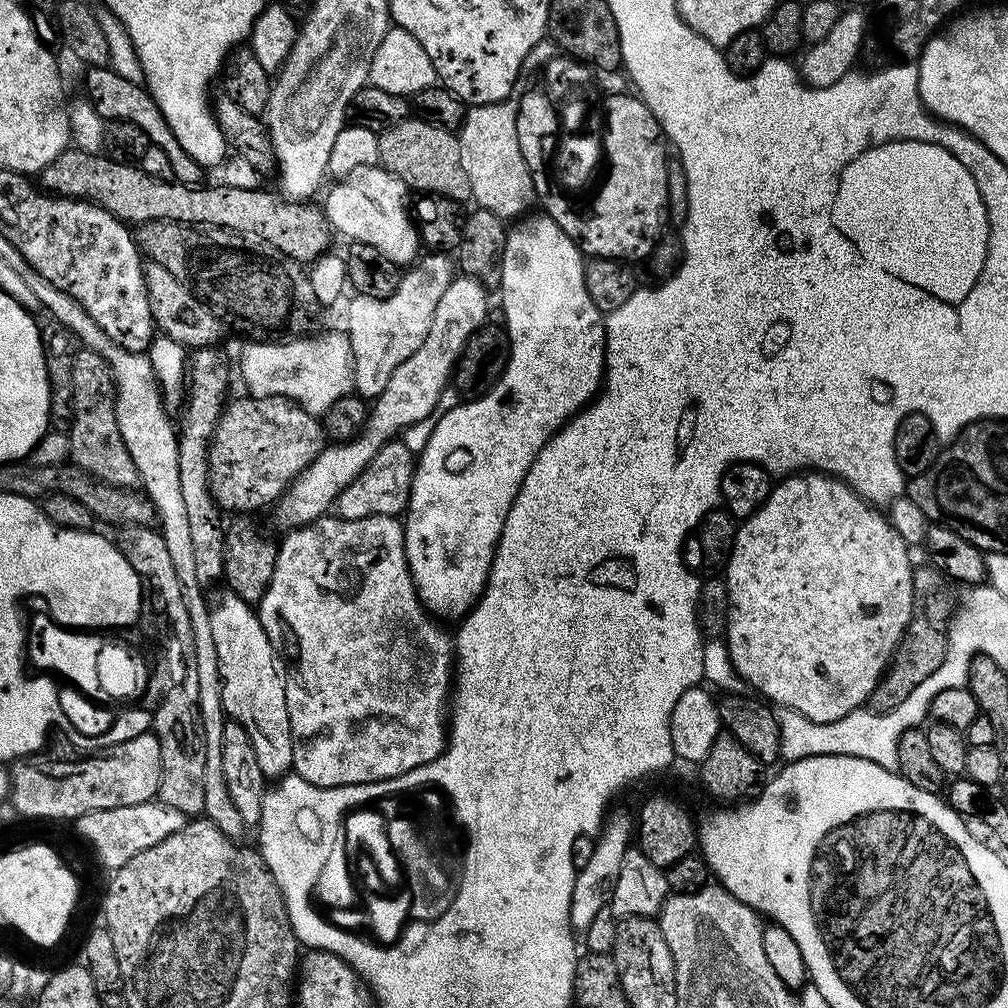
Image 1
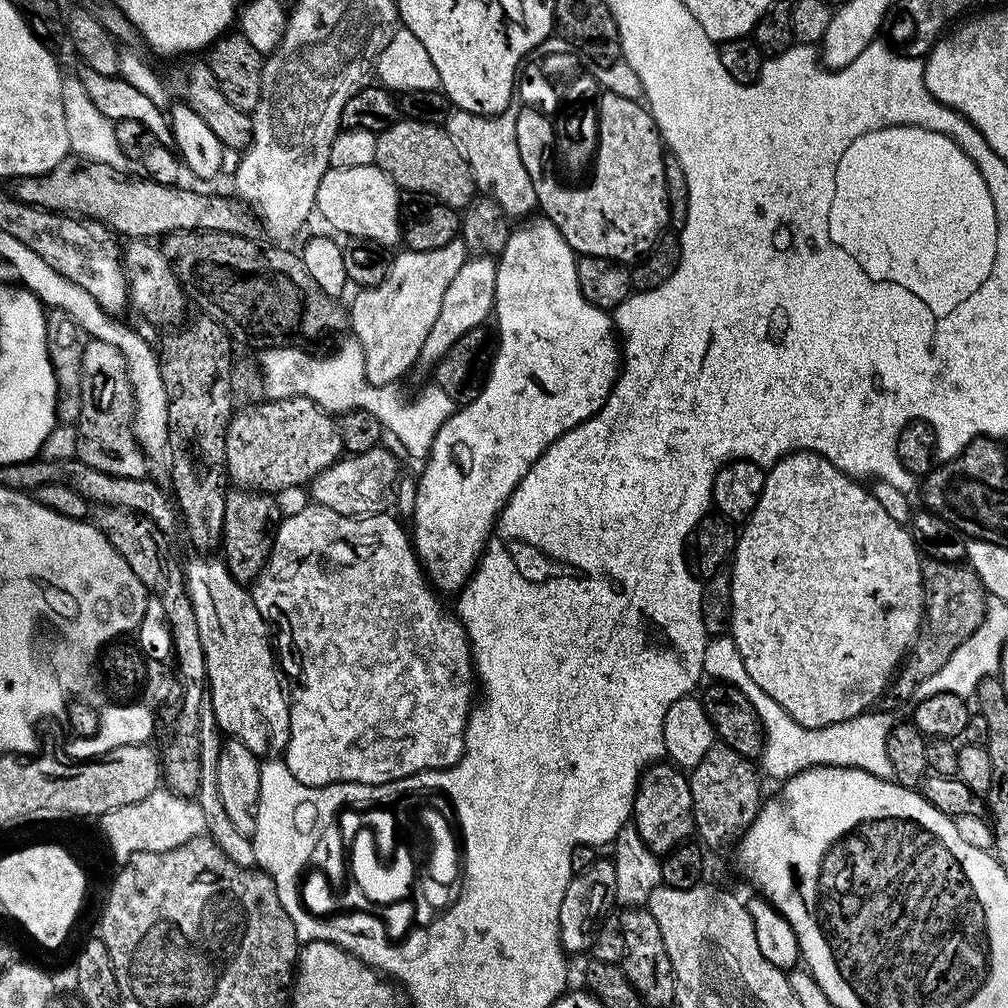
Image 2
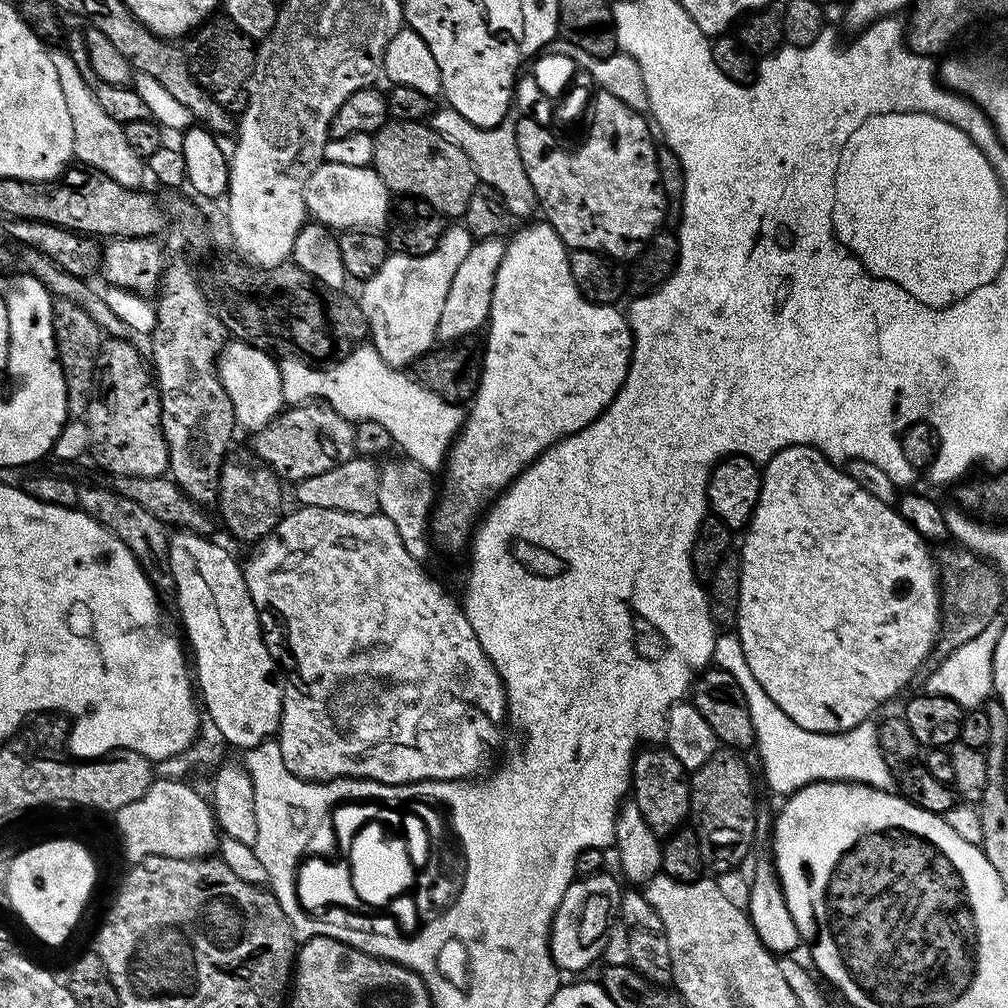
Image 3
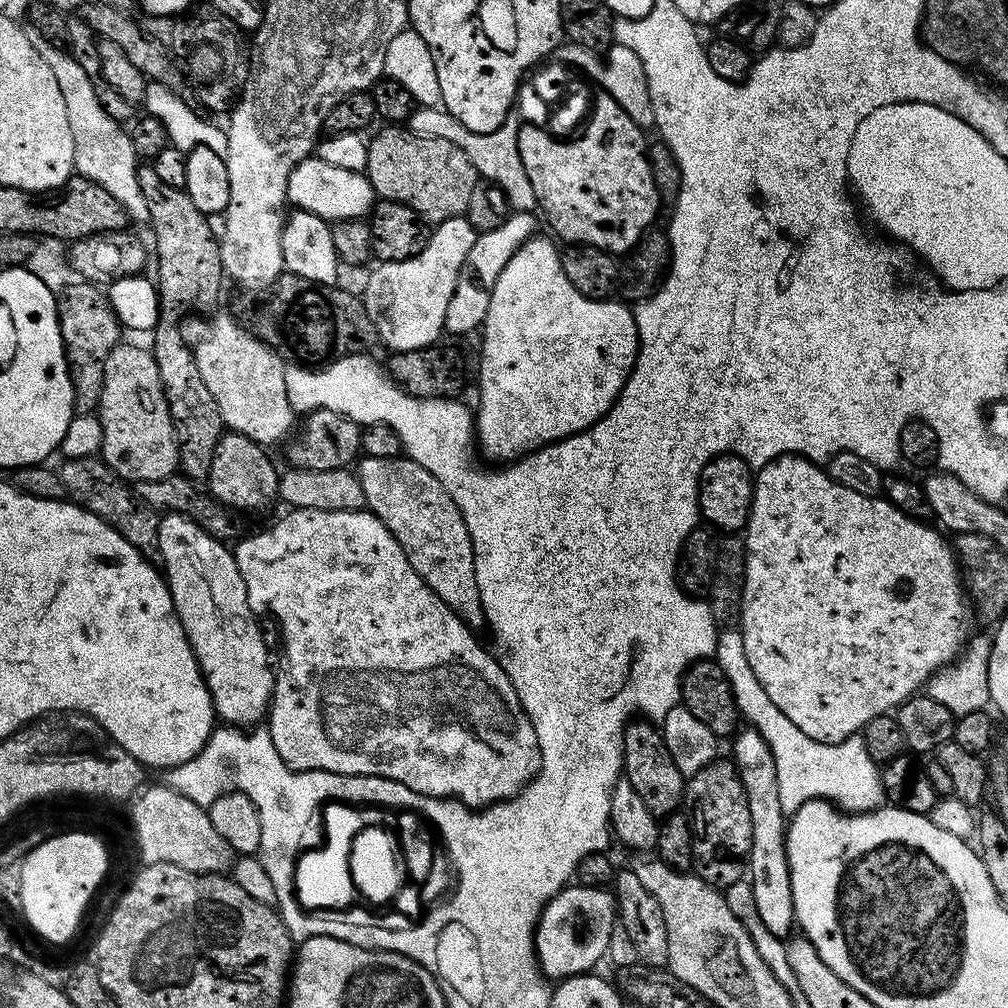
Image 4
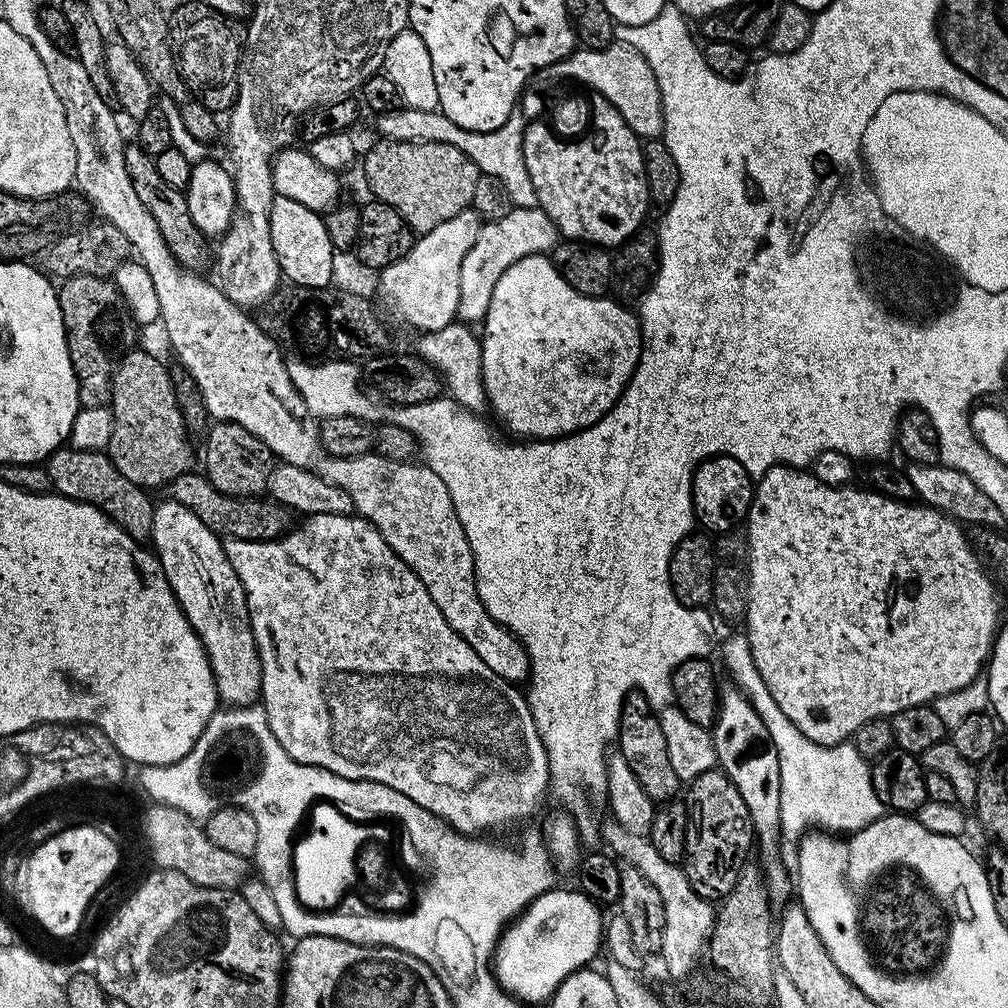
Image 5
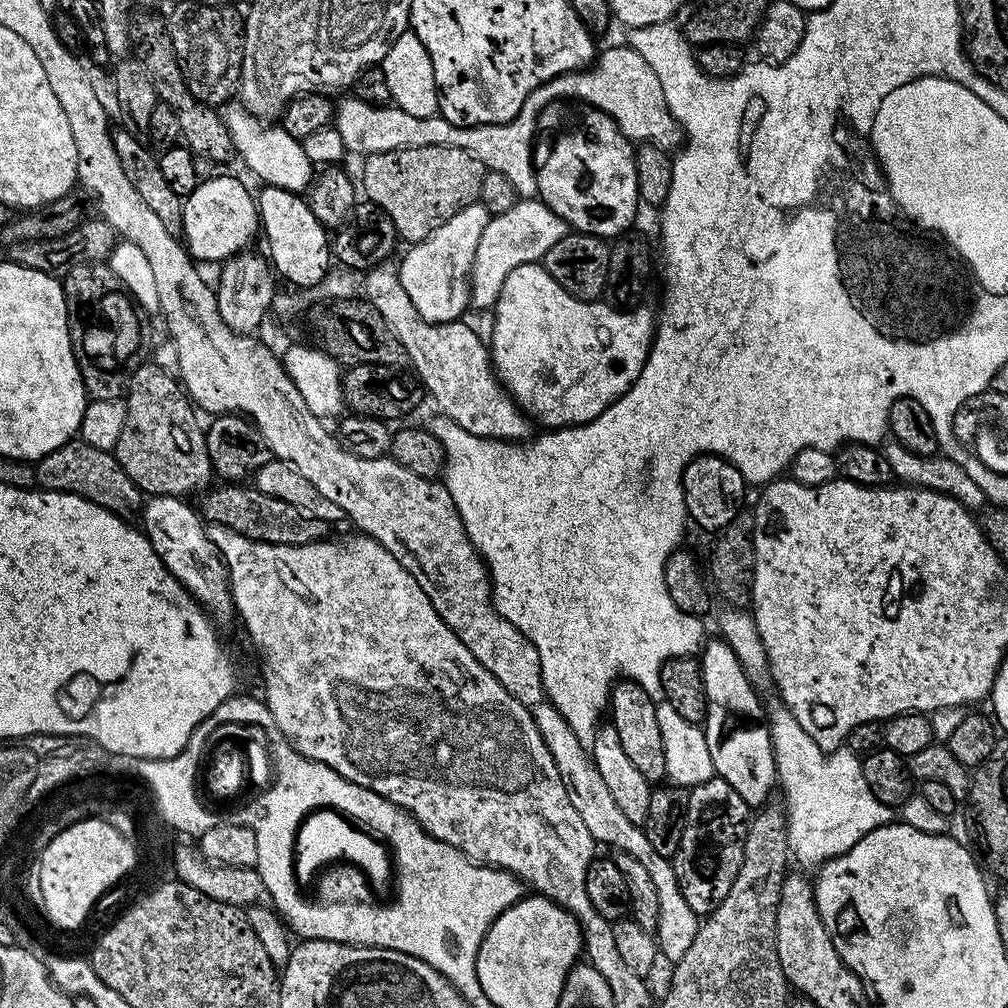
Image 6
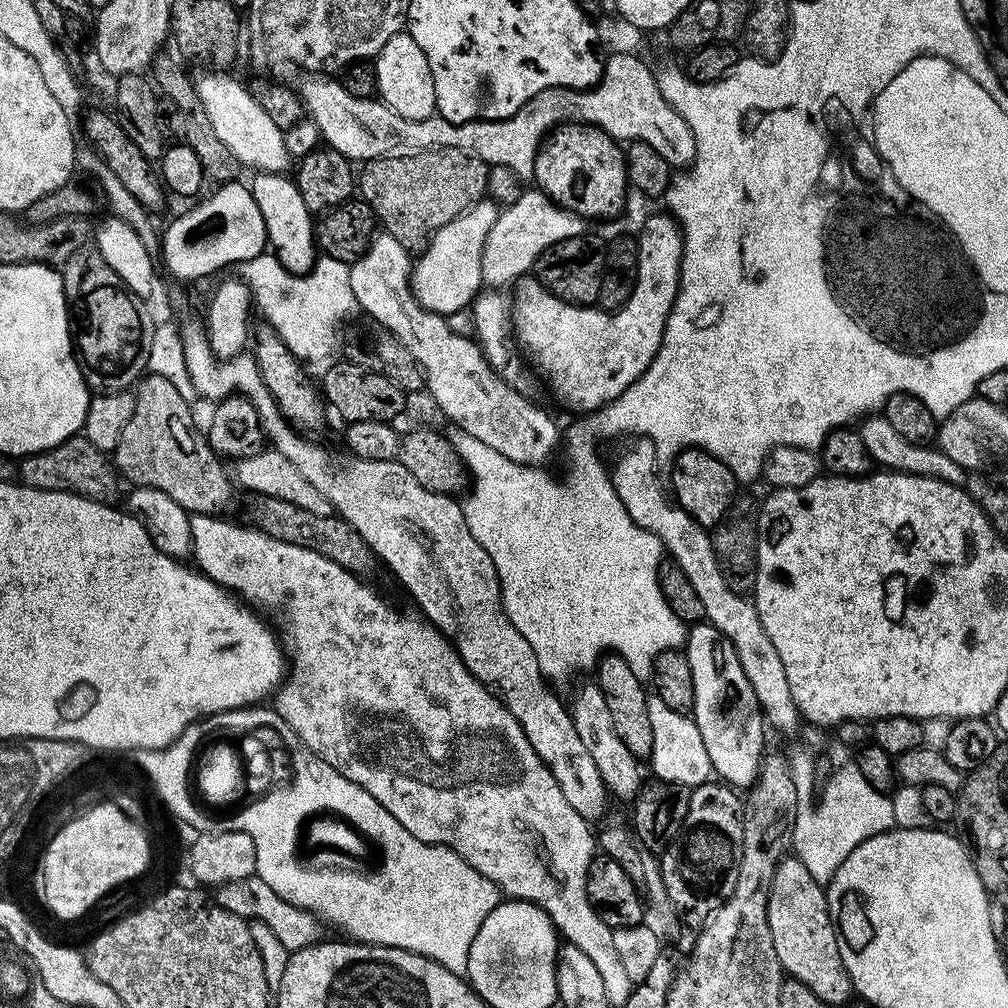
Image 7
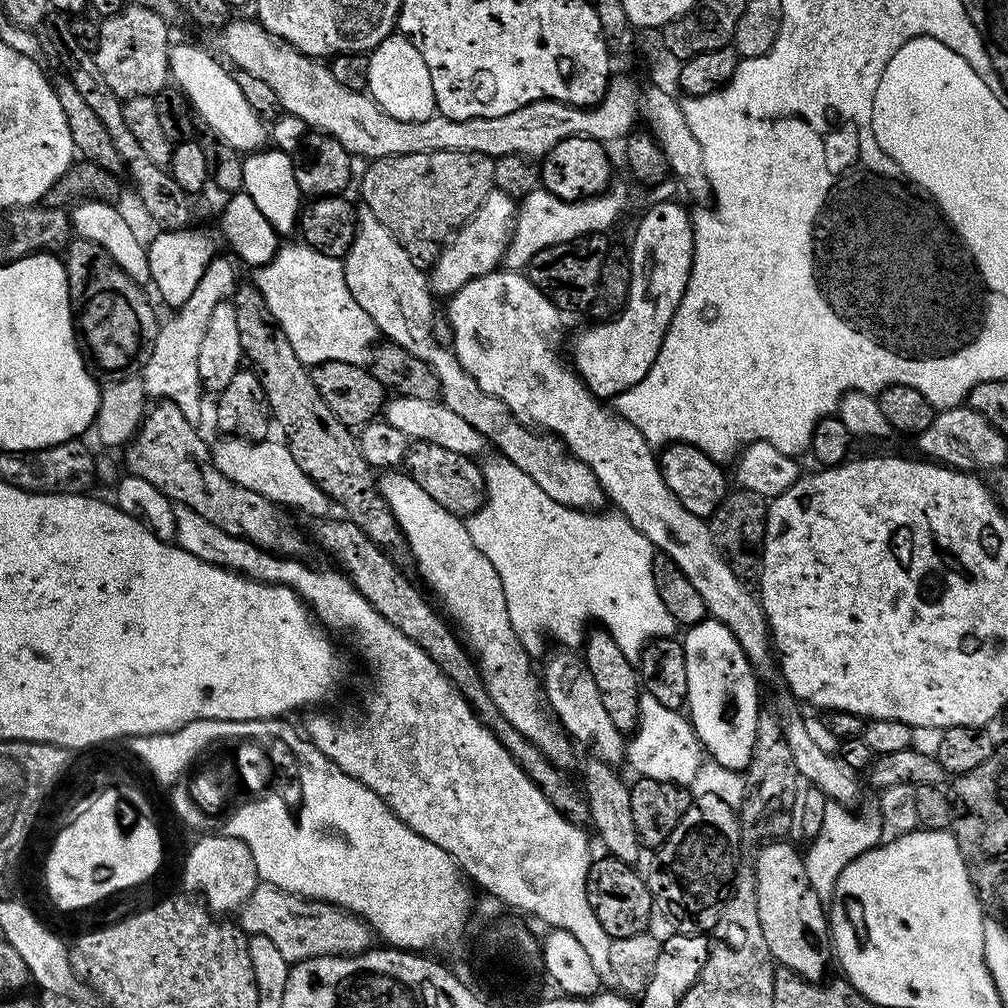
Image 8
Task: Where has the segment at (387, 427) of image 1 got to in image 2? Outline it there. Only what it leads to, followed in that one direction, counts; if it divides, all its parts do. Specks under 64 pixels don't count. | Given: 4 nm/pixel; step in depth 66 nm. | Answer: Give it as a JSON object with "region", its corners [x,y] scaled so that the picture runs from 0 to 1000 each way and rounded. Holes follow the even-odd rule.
{"region":[[[468,254],[461,257],[458,268],[450,272],[446,284],[442,284],[442,292],[438,295],[438,304],[435,307],[435,316],[427,323],[427,331],[423,331],[423,339],[419,339],[416,360],[431,363],[466,327],[477,324],[480,317],[489,313],[492,300],[492,263],[493,259],[486,254]]]}

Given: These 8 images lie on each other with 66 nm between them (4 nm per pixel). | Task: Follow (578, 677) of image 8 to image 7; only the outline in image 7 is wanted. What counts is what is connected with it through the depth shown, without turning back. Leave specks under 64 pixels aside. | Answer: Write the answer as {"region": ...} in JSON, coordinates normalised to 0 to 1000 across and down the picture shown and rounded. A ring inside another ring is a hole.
{"region":[[[584,677],[579,679],[571,687],[571,691],[565,694],[565,705],[569,724],[577,731],[577,736],[581,739],[581,744],[585,744],[585,752],[589,752],[589,757],[593,759],[593,768],[597,768],[597,776],[603,781],[604,787],[620,796],[630,794],[635,786],[637,771],[635,771],[636,755],[625,744],[621,744],[621,736],[613,732],[613,727],[609,724],[609,715],[605,709],[605,703],[601,700],[601,692],[597,688],[594,679]]]}

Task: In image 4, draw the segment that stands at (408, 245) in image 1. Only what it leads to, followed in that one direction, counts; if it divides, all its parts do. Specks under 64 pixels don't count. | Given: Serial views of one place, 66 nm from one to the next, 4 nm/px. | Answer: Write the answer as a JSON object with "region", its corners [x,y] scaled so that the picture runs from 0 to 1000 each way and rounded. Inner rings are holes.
{"region":[[[316,157],[302,159],[290,170],[286,178],[286,199],[295,207],[311,210],[324,220],[356,218],[368,211],[375,195],[364,174],[351,169],[338,169]]]}

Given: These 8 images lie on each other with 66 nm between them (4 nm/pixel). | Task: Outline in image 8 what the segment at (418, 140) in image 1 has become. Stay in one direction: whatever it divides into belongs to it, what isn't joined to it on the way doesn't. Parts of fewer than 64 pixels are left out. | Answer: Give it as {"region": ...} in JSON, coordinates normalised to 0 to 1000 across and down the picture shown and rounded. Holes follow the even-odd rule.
{"region":[[[435,149],[419,153],[399,153],[398,155],[380,155],[378,159],[368,160],[364,164],[361,176],[357,179],[357,194],[360,205],[366,206],[391,232],[395,244],[407,252],[411,264],[422,268],[428,267],[437,255],[438,243],[447,235],[452,227],[458,225],[463,218],[478,204],[482,192],[490,189],[490,158],[473,151],[451,151],[450,149]]]}

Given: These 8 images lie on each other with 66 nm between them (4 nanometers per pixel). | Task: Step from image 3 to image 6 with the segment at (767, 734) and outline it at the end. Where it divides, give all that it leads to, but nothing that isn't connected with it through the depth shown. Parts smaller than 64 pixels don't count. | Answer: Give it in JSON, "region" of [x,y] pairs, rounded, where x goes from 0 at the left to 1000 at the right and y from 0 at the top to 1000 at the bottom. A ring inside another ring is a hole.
{"region":[[[767,692],[760,698],[760,717],[766,728],[766,743],[770,749],[770,768],[773,781],[778,781],[777,793],[780,795],[782,807],[782,843],[794,857],[813,859],[818,853],[839,847],[863,823],[871,823],[876,817],[886,816],[887,806],[881,799],[867,792],[863,780],[859,780],[859,772],[855,768],[854,751],[850,747],[834,740],[820,748],[792,720],[792,716],[784,708],[784,704],[773,693]]]}

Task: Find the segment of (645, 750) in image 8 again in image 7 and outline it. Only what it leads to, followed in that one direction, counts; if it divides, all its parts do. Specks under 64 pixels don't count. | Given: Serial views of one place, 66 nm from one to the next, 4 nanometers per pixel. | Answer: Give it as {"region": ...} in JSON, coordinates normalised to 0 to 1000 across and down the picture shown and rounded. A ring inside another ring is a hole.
{"region":[[[650,688],[644,689],[643,707],[645,721],[649,723],[649,740],[645,751],[646,769],[666,778],[678,778],[684,784],[703,777],[708,770],[706,757],[704,748],[700,748],[696,728],[692,728],[689,713],[686,709],[665,704],[665,700],[661,700],[661,696],[657,696]]]}

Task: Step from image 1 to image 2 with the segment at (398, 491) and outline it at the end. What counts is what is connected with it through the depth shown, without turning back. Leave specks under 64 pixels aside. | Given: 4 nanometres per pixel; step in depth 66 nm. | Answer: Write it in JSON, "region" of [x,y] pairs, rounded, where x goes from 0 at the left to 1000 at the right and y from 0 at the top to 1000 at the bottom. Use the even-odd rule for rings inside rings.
{"region":[[[374,442],[362,448],[342,451],[323,466],[316,468],[308,478],[308,496],[311,500],[335,506],[335,510],[375,512],[386,507],[391,485],[398,472],[397,460],[393,457],[392,450],[384,448],[381,442]]]}

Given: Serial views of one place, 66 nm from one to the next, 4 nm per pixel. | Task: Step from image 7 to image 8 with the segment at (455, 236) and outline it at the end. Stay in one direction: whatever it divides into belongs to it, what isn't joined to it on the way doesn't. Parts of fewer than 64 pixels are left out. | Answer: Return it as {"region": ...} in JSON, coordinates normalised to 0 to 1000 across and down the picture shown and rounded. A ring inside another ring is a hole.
{"region":[[[489,189],[482,192],[478,204],[460,223],[448,231],[446,237],[438,245],[437,255],[427,267],[427,285],[434,295],[447,296],[462,280],[475,274],[493,269],[504,246],[504,236],[508,233],[508,223],[512,216],[513,199],[502,192]]]}

